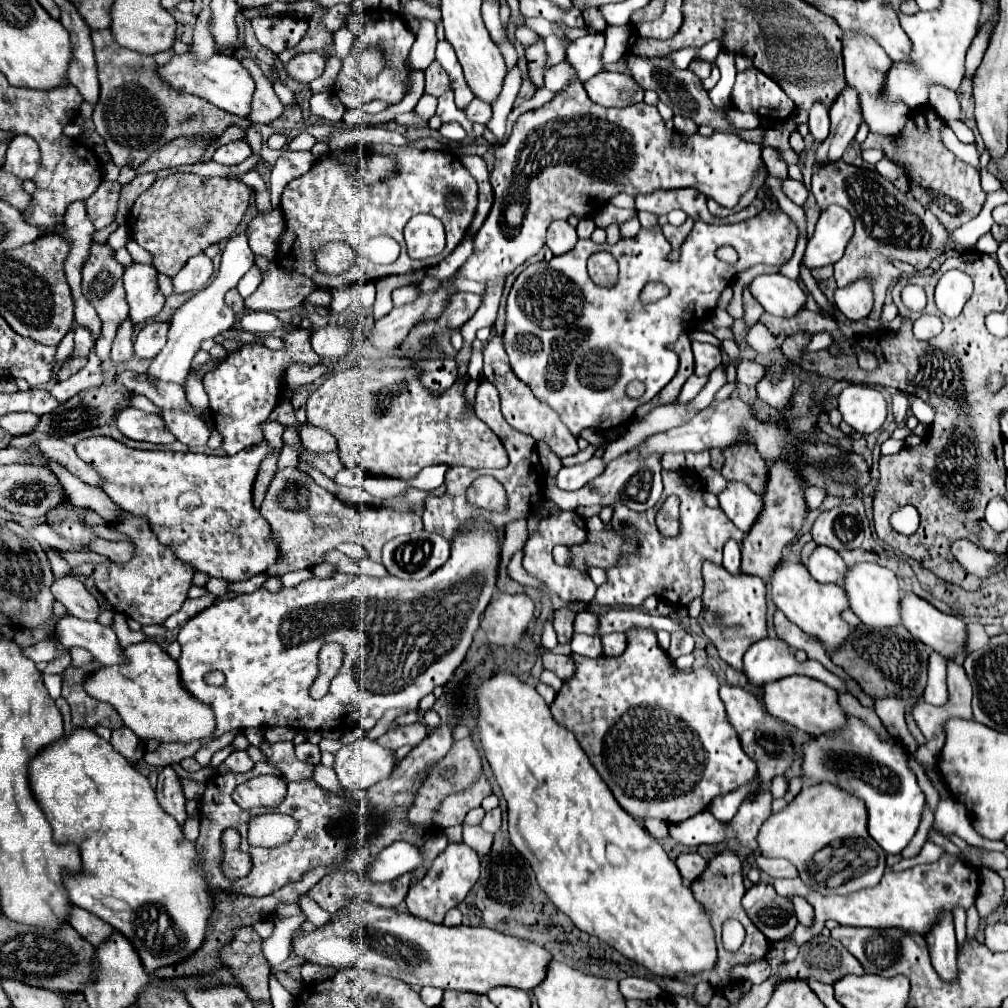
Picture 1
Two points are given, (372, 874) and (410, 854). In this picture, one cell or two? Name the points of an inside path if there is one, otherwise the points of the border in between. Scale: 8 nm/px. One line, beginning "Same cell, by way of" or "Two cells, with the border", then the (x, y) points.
Same cell, by way of (391, 864)

